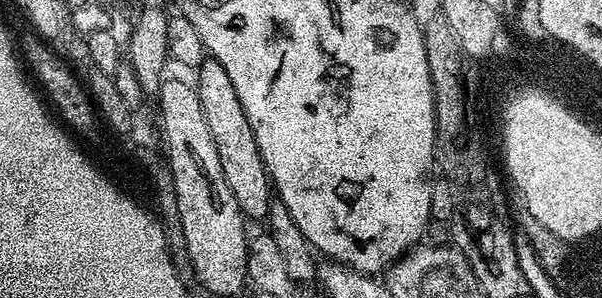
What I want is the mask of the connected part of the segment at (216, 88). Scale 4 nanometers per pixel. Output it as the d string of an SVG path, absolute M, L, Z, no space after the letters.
M205 57L196 68L195 74L199 105L203 105L203 118L207 121L207 129L211 129L211 141L215 141L215 153L219 153L223 177L227 177L227 189L267 189L271 186L269 174L265 172L259 145L255 145L255 133L251 133L251 121L247 121L247 113L243 113L243 105L239 105L239 96L235 93L235 85L231 85L231 77L227 77L227 69L223 69L219 61Z

